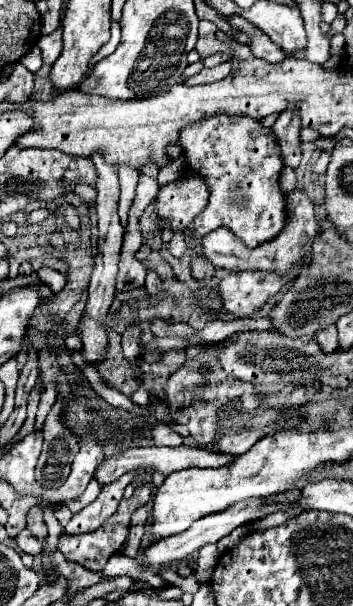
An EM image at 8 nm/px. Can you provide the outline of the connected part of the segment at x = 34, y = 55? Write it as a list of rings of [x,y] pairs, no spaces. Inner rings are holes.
[[[33,47],[23,59],[21,59],[21,63],[29,69],[29,71],[37,71],[41,65],[43,65],[43,61],[41,61],[41,51],[39,51],[39,47]]]

